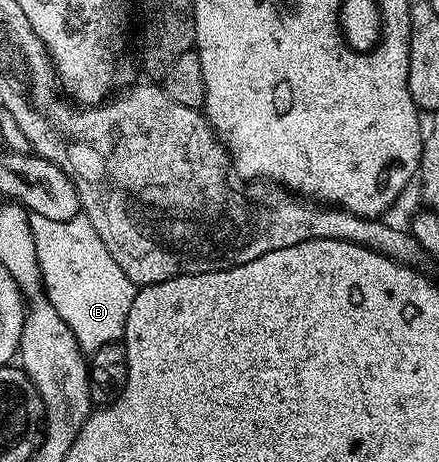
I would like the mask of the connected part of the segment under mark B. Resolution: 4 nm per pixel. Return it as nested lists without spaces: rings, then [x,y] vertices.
[[[33,213],[30,218],[43,291],[57,315],[73,331],[79,348],[90,355],[101,347],[116,344],[125,331],[137,286],[117,267],[117,259],[109,255],[109,247],[101,243],[101,235],[93,231],[93,223],[87,217],[80,215],[58,221]]]

